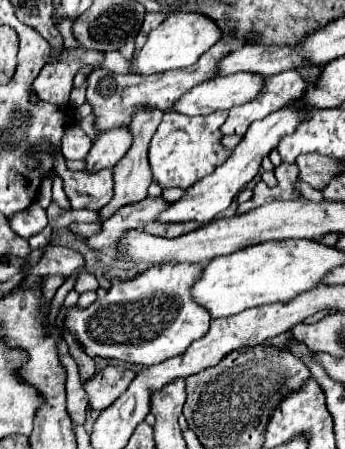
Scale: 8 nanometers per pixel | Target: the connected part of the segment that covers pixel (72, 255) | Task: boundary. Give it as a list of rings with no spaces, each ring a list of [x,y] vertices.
[[[52,246],[46,248],[46,258],[40,260],[30,274],[66,274],[70,276],[78,266],[84,266],[84,258],[80,252],[68,246]]]

